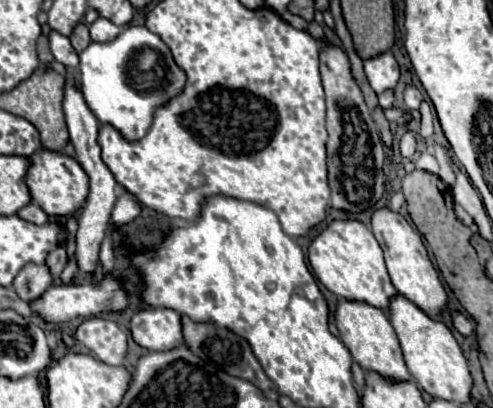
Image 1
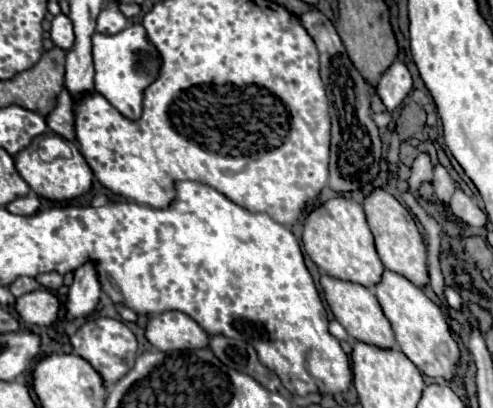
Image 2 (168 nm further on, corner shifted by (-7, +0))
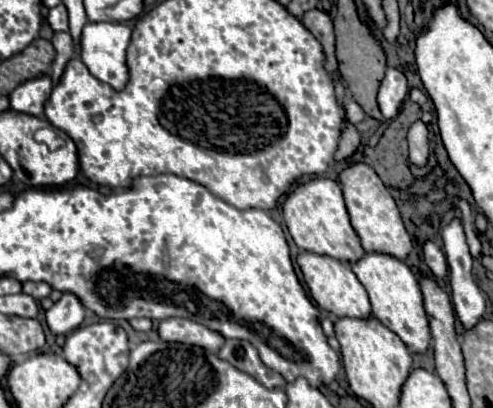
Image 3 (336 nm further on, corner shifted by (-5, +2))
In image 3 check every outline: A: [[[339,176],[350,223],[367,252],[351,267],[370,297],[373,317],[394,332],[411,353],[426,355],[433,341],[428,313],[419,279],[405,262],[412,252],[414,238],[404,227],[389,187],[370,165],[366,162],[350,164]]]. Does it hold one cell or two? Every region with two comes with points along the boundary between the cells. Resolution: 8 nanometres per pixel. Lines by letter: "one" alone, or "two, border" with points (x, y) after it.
A: two, border (367, 253), (385, 253), (404, 261)

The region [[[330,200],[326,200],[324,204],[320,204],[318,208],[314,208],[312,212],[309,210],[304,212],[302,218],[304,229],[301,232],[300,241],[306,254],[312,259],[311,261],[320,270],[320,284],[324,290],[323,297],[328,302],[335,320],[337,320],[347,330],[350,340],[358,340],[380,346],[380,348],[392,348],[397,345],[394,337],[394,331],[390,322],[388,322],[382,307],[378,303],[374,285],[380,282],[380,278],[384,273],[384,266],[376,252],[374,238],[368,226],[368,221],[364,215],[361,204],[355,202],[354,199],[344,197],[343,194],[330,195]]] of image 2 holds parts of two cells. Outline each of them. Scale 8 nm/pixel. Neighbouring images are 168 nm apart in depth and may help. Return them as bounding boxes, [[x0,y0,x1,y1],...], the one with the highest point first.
[[300,194,385,288],[320,271,397,348]]

